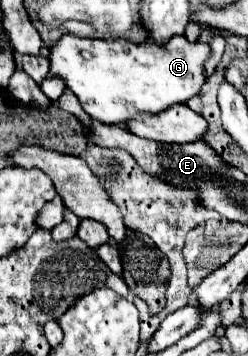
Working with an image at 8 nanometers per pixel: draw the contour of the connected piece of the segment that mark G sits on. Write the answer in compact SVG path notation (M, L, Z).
M65 34L49 46L51 68L45 78L61 78L65 82L65 88L77 96L81 108L95 120L105 124L123 124L141 112L159 114L173 104L185 104L189 98L197 96L205 82L201 64L207 58L209 46L201 42L189 42L185 36L175 36L165 46L157 46L151 40L133 44L127 40L91 40Z

